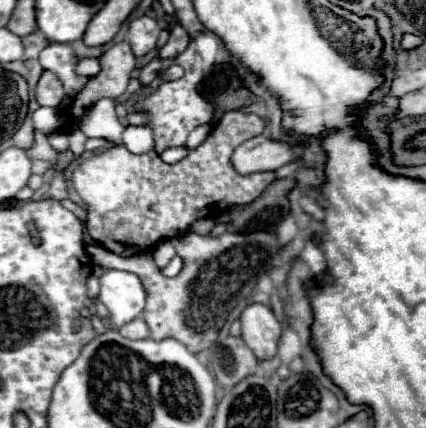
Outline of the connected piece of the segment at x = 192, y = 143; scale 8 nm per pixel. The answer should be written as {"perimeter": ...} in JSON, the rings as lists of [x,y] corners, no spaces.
{"perimeter":[[[199,126],[199,128],[195,128],[191,134],[189,134],[189,138],[187,138],[187,142],[185,142],[185,148],[187,150],[195,150],[205,138],[207,138],[207,134],[211,132],[211,126]]]}

